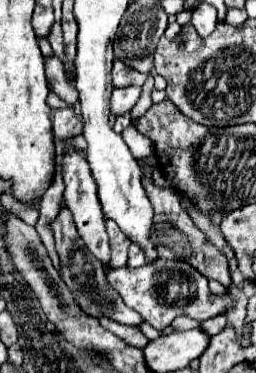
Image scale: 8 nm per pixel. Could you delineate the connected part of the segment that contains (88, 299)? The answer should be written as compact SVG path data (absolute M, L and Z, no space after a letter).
M68 208L60 210L60 214L52 222L52 230L54 230L54 238L56 238L56 250L58 250L58 256L60 256L60 268L62 268L60 276L66 282L68 290L72 292L76 304L86 314L90 314L92 318L100 320L102 316L106 316L106 318L110 318L110 320L114 320L118 324L126 324L126 326L136 326L138 328L144 322L142 316L136 310L128 308L124 304L124 300L120 298L120 294L108 284L106 270L104 270L102 262L98 262L90 254L90 250L86 250L86 244L78 238L78 230L74 226L74 220L72 220L72 214L70 214Z

